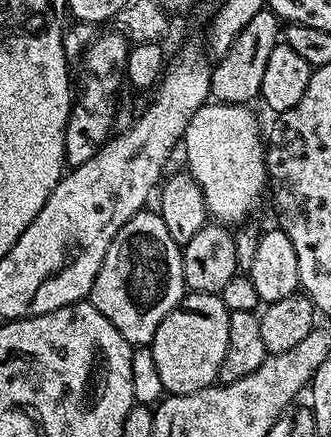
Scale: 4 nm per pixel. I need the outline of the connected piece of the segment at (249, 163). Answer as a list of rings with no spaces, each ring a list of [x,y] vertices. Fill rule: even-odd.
[[[207,103],[201,105],[196,111],[196,115],[192,115],[192,119],[186,128],[186,136],[184,138],[184,149],[186,145],[186,165],[185,168],[193,175],[194,181],[198,184],[202,191],[202,198],[206,200],[207,214],[215,222],[221,223],[227,227],[234,227],[237,221],[242,221],[250,212],[253,211],[257,205],[258,200],[261,199],[262,193],[264,197],[264,190],[268,185],[268,178],[266,176],[266,145],[264,144],[264,129],[258,126],[258,121],[254,118],[253,108],[250,105],[223,105],[221,103]]]

